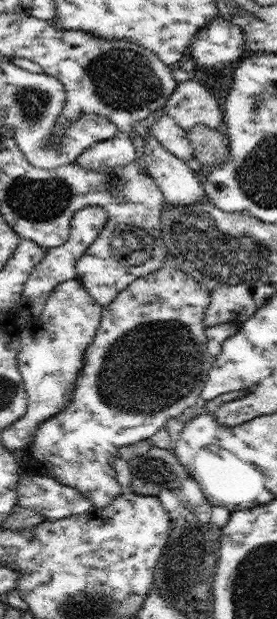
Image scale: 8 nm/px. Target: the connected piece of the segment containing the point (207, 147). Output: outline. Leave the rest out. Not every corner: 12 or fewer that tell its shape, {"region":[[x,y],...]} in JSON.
{"region":[[217,128],[186,132],[193,156],[211,170],[228,158]]}

